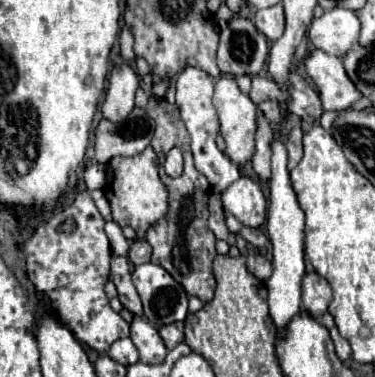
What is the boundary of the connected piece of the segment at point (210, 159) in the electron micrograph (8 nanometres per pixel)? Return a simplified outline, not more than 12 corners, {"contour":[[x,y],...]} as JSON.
{"contour":[[179,72],[177,106],[195,166],[215,192],[239,170],[215,144],[213,78]]}

